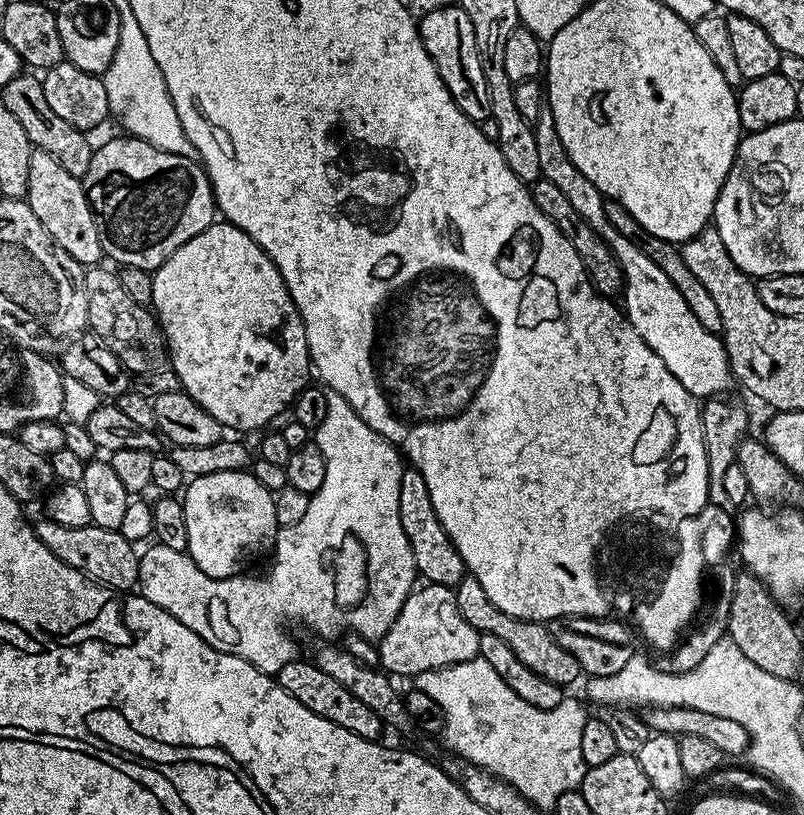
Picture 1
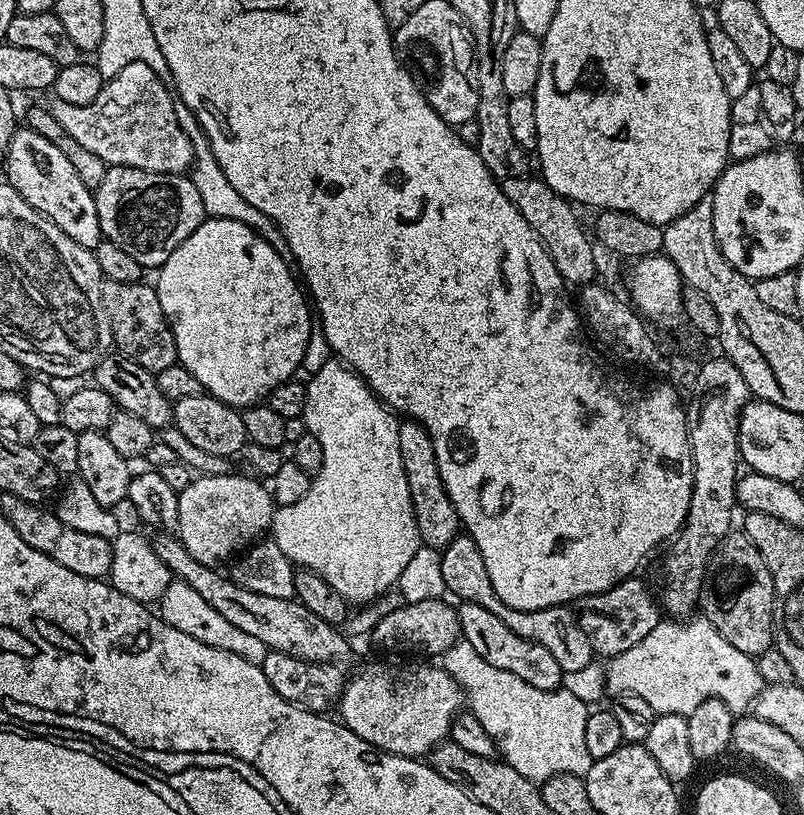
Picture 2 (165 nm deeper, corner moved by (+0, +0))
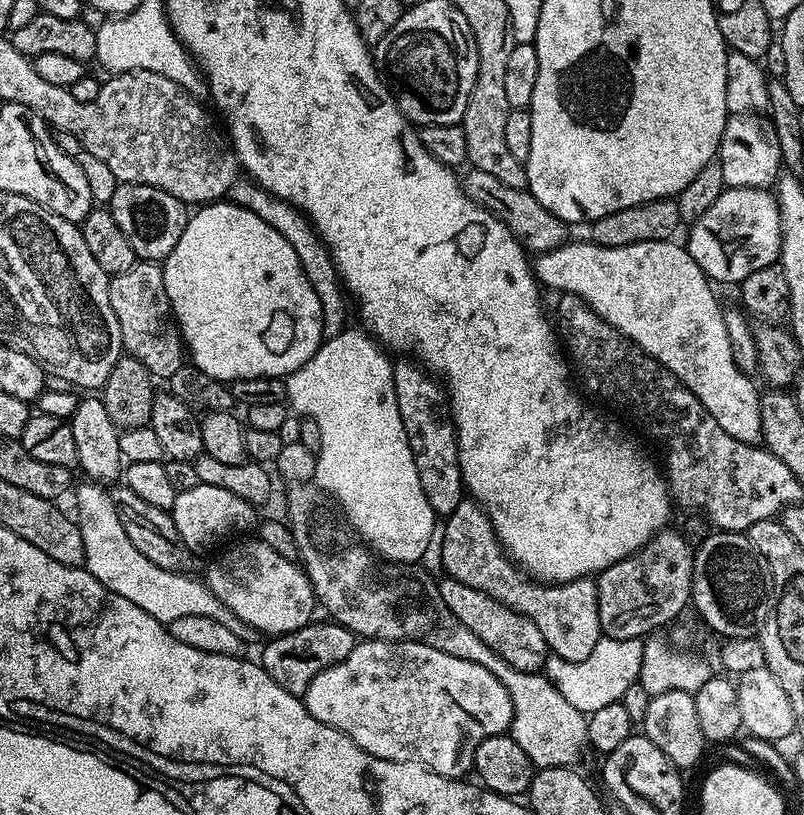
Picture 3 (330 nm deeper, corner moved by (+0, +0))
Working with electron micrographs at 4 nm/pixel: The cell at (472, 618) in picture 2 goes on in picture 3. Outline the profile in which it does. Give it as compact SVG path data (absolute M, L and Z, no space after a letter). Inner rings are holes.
M451 578L441 579L440 600L444 603L444 608L456 619L455 623L459 627L470 630L470 634L482 638L502 662L506 662L514 670L523 672L540 672L544 667L546 657L549 655L546 646L546 638L526 618L526 614L518 614L518 610L510 610L510 606L502 606L490 594L482 594L482 590L474 590L474 586L466 586L466 582L458 582Z

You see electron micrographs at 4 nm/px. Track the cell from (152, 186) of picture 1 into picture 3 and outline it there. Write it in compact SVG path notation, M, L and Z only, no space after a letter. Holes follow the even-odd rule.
M117 183L110 211L137 257L153 262L163 262L170 250L178 246L178 238L182 238L182 230L189 218L186 206L174 198L174 194L166 194L166 190L145 184Z

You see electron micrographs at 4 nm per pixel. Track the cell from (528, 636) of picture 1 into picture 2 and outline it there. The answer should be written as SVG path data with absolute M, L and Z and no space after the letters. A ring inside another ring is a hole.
M461 534L454 538L450 546L444 548L441 553L442 577L449 593L457 596L457 601L474 606L482 606L490 610L497 618L502 618L514 634L521 638L530 638L530 642L538 642L558 661L564 673L570 670L582 670L594 663L594 653L590 638L586 638L586 630L582 630L580 617L571 607L543 608L542 610L514 610L498 598L494 590L494 582L490 582L490 574L486 574L486 562L482 562L482 550L470 539L467 534Z

